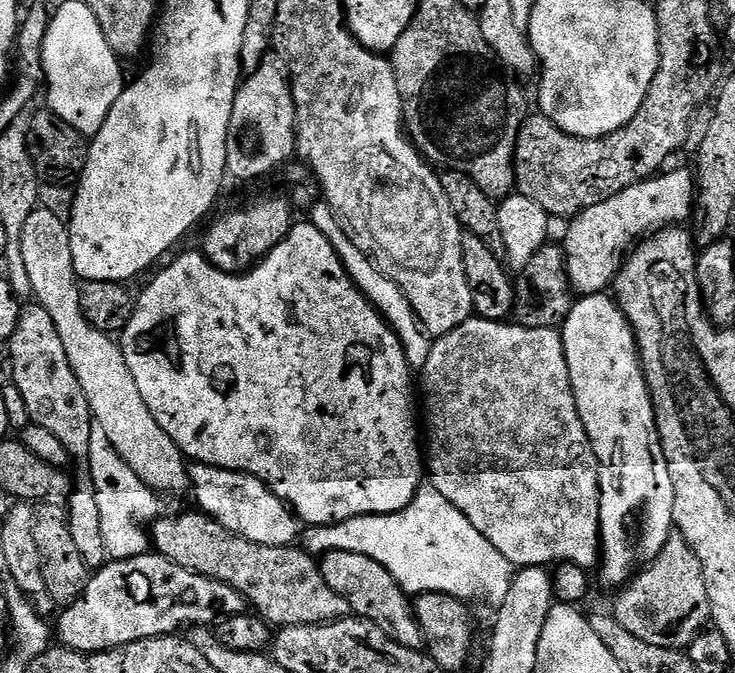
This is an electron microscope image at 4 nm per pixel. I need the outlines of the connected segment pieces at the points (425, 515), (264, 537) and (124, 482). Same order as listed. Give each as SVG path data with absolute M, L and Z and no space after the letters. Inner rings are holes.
M430 482L421 483L416 496L400 512L359 516L346 522L308 526L302 532L302 547L311 556L322 558L328 552L350 550L350 554L366 554L374 558L409 594L441 592L459 600L485 600L498 606L510 591L514 566L482 534L474 522L458 510Z
M195 462L189 463L187 470L191 491L196 491L196 500L200 503L197 504L199 511L214 517L219 524L226 526L226 530L262 546L286 548L297 543L302 532L301 521L258 478Z
M93 427L87 462L88 470L92 473L91 487L101 511L102 536L107 553L151 553L154 545L148 527L155 524L162 515L161 497L150 486L146 486L146 482L142 482L142 478L138 478L134 470L130 470L128 463L114 450L110 438L106 438L106 430Z

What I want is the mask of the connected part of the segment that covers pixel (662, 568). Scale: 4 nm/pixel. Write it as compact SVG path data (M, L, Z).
M679 534L669 536L660 553L623 585L615 596L614 615L618 626L630 630L634 638L650 642L650 646L687 649L710 620L704 571L692 547Z

